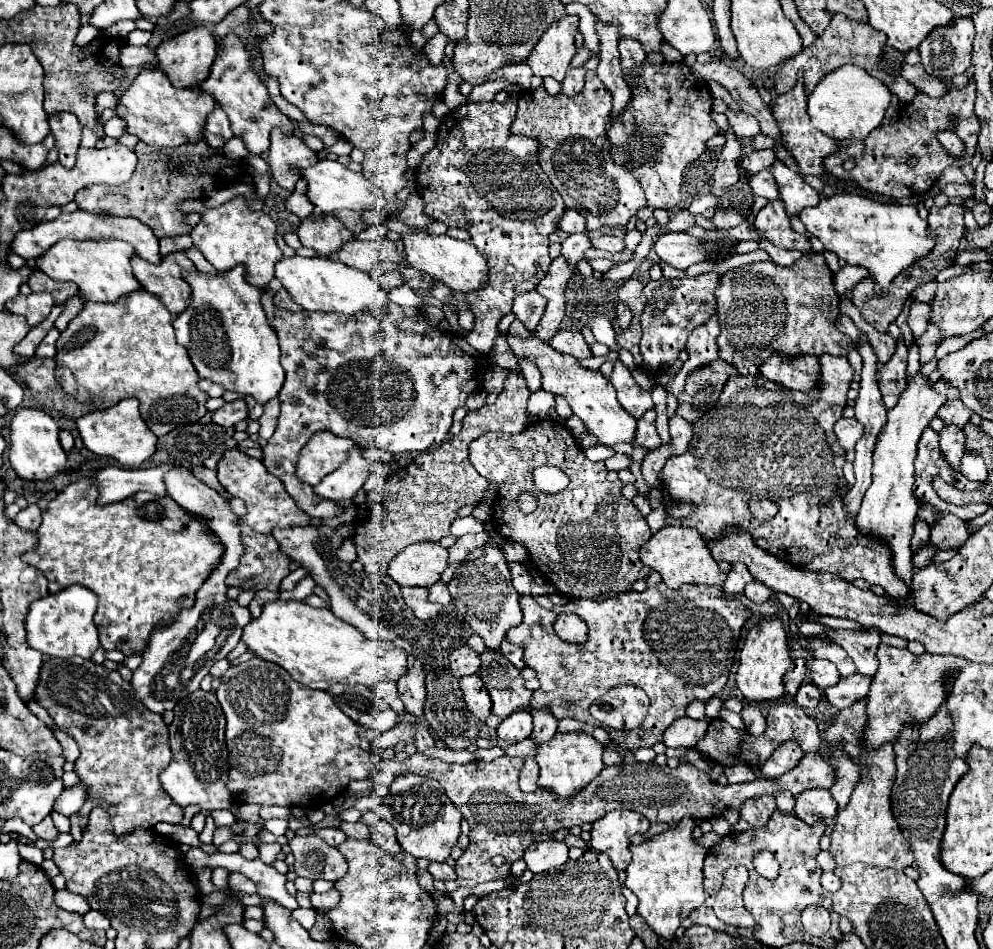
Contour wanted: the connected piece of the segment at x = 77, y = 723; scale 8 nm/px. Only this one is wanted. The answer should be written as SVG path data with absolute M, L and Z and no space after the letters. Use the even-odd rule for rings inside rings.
M51 658L41 666L37 700L55 720L57 728L75 738L81 750L81 756L75 762L75 772L87 786L87 800L101 800L97 806L109 814L115 836L125 836L135 828L147 830L159 822L179 824L183 820L181 808L173 802L173 798L163 790L159 782L159 772L163 772L163 768L171 762L167 726L159 714L147 712L147 708L143 708L143 704L131 696L131 684L125 682L119 672L107 670L105 666L83 658Z

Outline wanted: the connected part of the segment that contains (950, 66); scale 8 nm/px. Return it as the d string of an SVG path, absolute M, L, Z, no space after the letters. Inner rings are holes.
M955 18L951 28L937 28L919 46L921 64L925 70L941 80L963 74L971 66L971 44L975 28L971 18Z

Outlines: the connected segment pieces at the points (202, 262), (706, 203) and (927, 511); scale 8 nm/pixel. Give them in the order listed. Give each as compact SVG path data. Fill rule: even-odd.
M195 246L186 250L186 254L199 271L211 275L216 275L218 273L217 270L204 258L201 252L195 248Z
M696 194L688 207L688 211L692 215L700 214L707 219L711 219L718 206L719 203L713 194Z
M923 504L923 506L919 508L919 512L917 512L917 518L915 518L915 520L923 520L923 522L927 522L927 524L929 524L929 528L933 528L941 516L943 516L941 512L935 512L929 504Z

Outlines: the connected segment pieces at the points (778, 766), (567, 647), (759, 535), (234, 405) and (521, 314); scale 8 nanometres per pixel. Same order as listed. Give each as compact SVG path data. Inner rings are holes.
M787 740L785 744L781 744L773 754L771 758L767 760L767 764L763 764L761 772L767 776L767 778L779 778L781 774L789 772L791 768L795 768L799 764L799 760L803 758L803 750L797 742L793 740Z
M663 582L645 592L623 592L611 600L603 600L595 604L595 600L571 600L565 606L555 606L551 610L541 608L531 596L523 596L519 600L523 620L515 628L507 632L507 640L511 644L519 644L523 652L523 660L529 668L537 672L541 682L541 690L533 692L531 710L549 708L557 720L575 718L587 724L597 724L597 720L589 714L589 706L597 700L607 688L627 682L645 690L649 696L649 712L643 720L641 728L631 732L609 732L611 740L617 742L623 750L651 748L657 742L663 742L663 732L679 718L685 716L685 708L693 700L709 700L717 696L727 684L733 658L737 652L737 642L741 638L743 624L751 618L751 610L745 608L737 598L725 598L723 586L683 586L679 592L667 588ZM561 612L573 612L581 616L589 626L589 640L585 644L567 644L553 632L553 622Z
M821 356L821 386L819 386L819 400L811 400L809 396L803 396L803 392L787 392L787 388L777 388L775 392L771 390L763 390L763 388L757 388L757 386L751 386L751 388L741 388L739 382L743 380L743 376L731 376L731 380L725 384L723 392L721 392L721 398L715 406L715 412L713 414L703 414L695 424L693 424L693 438L689 442L689 448L685 454L679 454L679 456L671 456L667 460L667 464L663 466L661 470L661 480L663 480L663 490L667 492L667 496L673 500L673 502L687 502L687 504L693 504L695 506L695 512L687 518L673 518L667 514L665 518L665 524L679 524L679 526L691 526L691 528L697 528L697 532L703 536L703 540L713 540L717 536L721 536L721 532L725 532L727 528L737 528L741 532L749 532L753 536L753 540L757 540L759 548L771 552L773 556L781 558L781 560L787 560L787 564L795 564L799 568L807 568L807 570L813 570L813 572L831 572L831 574L837 574L841 576L843 580L855 580L855 578L863 578L865 582L869 584L877 584L881 586L889 596L893 598L907 598L909 592L907 592L907 586L903 586L903 582L895 576L893 568L891 568L891 550L887 550L887 546L879 540L871 540L863 534L859 534L859 530L855 528L855 522L853 520L847 520L847 514L843 512L843 496L841 492L845 490L847 482L843 478L843 464L845 464L845 450L839 448L837 440L835 440L835 434L833 434L833 426L835 422L841 418L843 414L843 408L847 404L847 390L849 390L849 382L855 374L855 370L851 368L847 356ZM751 498L767 498L767 500L773 500L777 506L779 506L779 512L773 520L769 522L759 522L755 520L751 514L749 514L749 500Z
M241 398L235 402L227 402L223 408L213 412L213 424L223 426L223 428L231 428L239 420L245 420L245 418L247 418L247 404Z
M535 290L525 292L523 296L517 296L513 302L513 314L523 322L523 326L529 332L535 332L535 328L539 326L539 320L545 314L545 308L547 308L547 300L539 296Z

